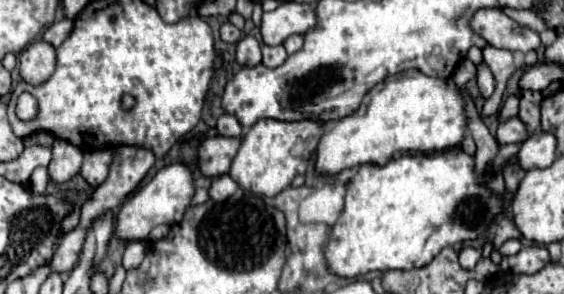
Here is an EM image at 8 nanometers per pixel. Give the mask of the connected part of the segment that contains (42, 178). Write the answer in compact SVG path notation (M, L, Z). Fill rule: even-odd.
M36 168L32 172L32 176L30 176L30 190L34 194L44 194L46 186L48 186L48 172L46 172L46 168Z

